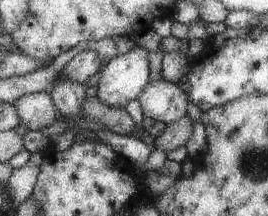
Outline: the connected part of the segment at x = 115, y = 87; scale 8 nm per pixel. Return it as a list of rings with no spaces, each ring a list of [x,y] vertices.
[[[133,46],[130,51],[120,56],[115,56],[102,71],[99,83],[98,96],[110,107],[128,107],[132,99],[137,99],[138,94],[150,81],[150,63],[148,63],[149,51]]]

